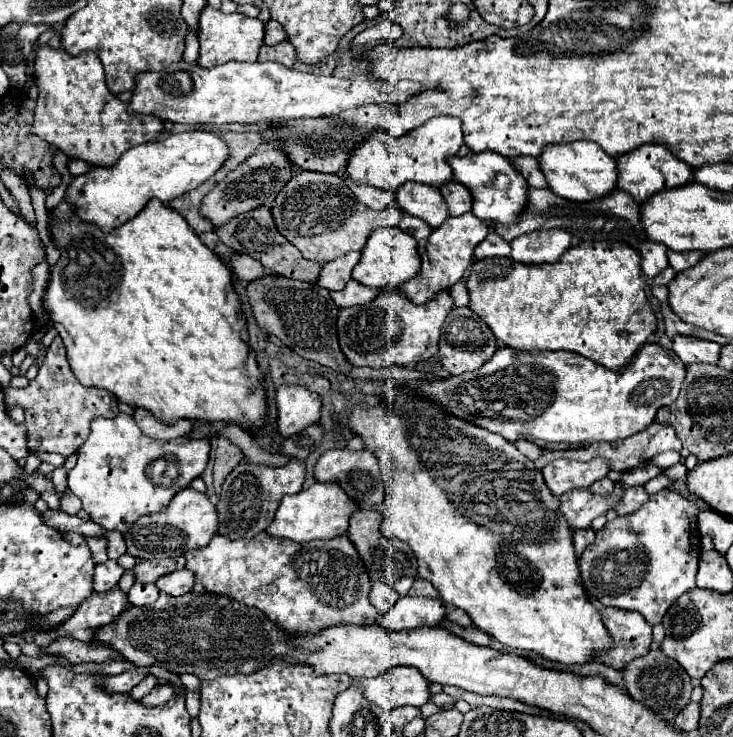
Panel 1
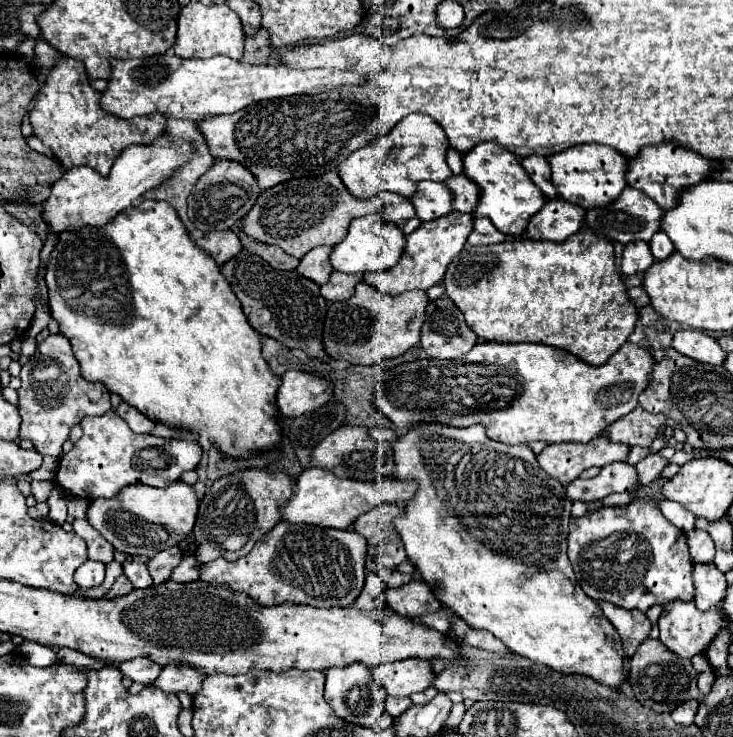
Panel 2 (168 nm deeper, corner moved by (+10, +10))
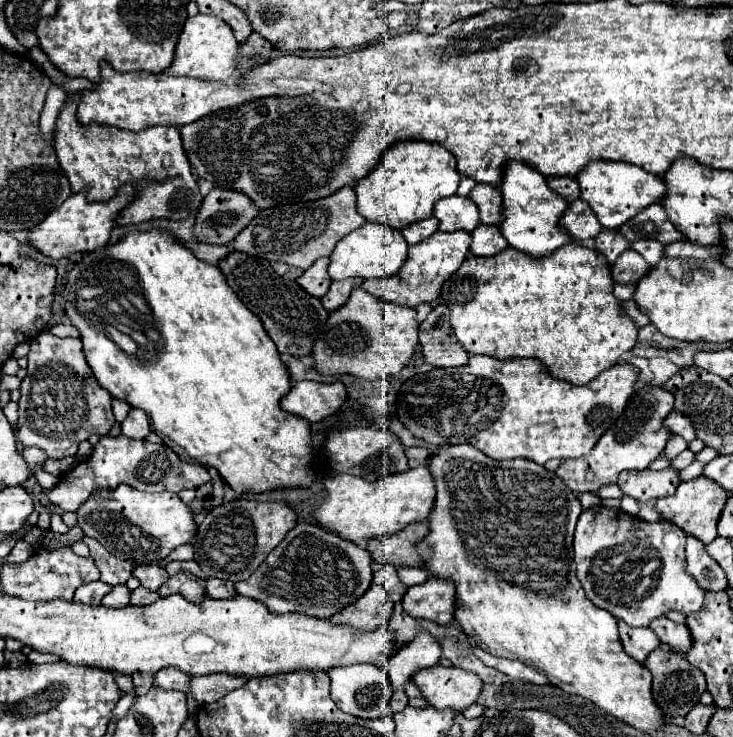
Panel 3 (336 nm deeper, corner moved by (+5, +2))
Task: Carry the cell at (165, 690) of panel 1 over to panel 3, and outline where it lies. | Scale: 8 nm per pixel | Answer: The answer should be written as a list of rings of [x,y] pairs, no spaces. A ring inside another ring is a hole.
[[[214,673],[210,677],[190,677],[188,681],[188,693],[196,699],[196,703],[206,705],[214,703],[238,685],[244,685],[248,679],[244,677],[242,681],[234,681],[232,677],[222,677],[222,673]]]

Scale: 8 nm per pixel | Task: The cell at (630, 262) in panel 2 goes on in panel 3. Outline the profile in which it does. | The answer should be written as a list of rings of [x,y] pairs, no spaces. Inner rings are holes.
[[[632,249],[622,253],[612,263],[612,277],[616,283],[638,283],[648,271],[650,271],[650,265],[644,261],[640,253]]]

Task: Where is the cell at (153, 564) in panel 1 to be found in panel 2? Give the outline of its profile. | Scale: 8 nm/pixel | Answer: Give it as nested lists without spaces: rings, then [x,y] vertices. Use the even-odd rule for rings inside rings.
[[[169,547],[169,549],[157,553],[153,559],[149,559],[147,567],[153,577],[153,585],[161,585],[161,583],[169,581],[171,571],[181,563],[181,557],[183,557],[183,553],[179,547]]]

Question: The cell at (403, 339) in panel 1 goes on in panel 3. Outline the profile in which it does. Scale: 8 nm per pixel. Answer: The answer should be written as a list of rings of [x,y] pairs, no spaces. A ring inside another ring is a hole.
[[[362,287],[354,289],[348,303],[332,311],[322,337],[314,343],[316,371],[322,375],[348,373],[360,379],[380,379],[400,373],[418,345],[418,319],[416,309],[386,303]]]

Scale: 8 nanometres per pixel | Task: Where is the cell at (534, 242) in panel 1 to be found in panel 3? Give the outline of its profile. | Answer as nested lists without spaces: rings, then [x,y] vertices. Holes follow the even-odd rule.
[[[580,199],[568,205],[564,215],[560,217],[560,227],[568,231],[568,235],[578,243],[594,239],[602,229],[598,219],[594,217],[594,211]]]

